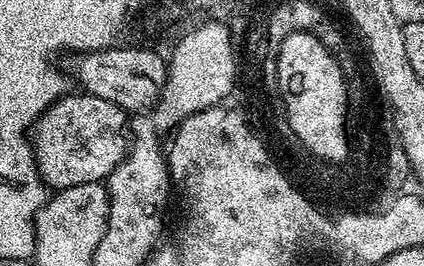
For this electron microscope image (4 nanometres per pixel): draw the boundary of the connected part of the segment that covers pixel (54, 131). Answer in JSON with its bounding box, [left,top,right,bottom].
[33,92,129,191]

